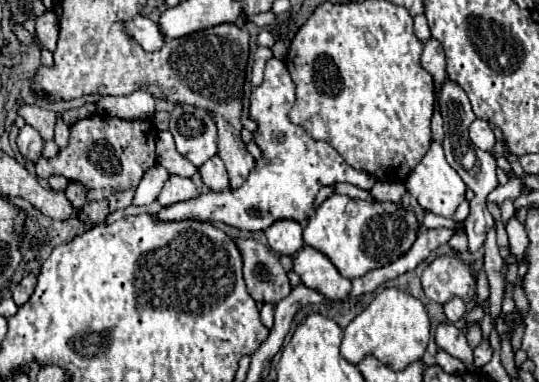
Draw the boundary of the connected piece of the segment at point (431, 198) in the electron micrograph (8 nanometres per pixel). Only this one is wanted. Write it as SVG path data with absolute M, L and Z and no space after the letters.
M438 141L430 143L430 149L422 157L422 161L412 169L412 173L408 175L408 181L406 181L406 189L418 199L418 203L426 211L434 211L444 217L452 217L456 207L464 201L464 193L466 193L466 185L462 183L460 175L448 165L442 143L438 143Z

